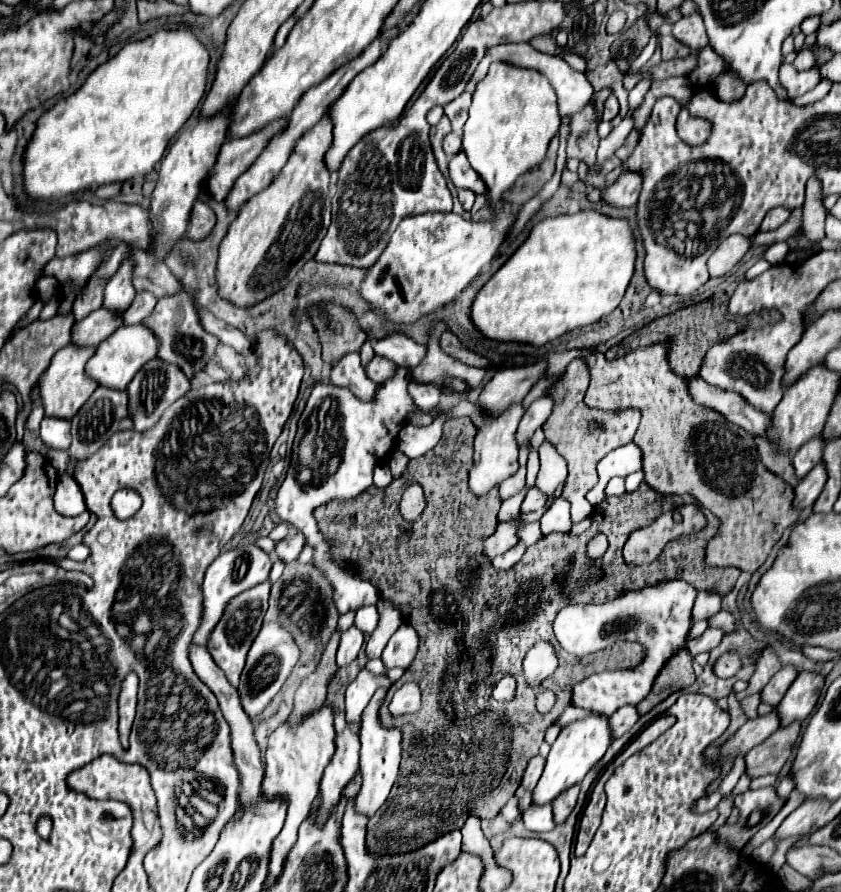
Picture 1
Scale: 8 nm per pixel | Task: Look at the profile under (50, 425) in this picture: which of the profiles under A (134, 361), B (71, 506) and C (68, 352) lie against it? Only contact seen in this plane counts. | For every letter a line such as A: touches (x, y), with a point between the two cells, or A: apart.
A: apart
B: apart
C: touches (56, 417)

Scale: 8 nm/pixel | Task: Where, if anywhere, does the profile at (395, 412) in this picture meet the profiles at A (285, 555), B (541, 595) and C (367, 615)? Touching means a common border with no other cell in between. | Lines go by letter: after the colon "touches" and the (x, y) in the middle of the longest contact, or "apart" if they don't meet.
A: touches (302, 536)
B: touches (328, 540)
C: touches (365, 605)

